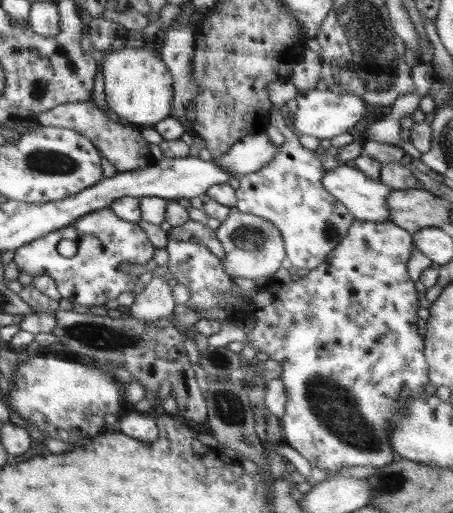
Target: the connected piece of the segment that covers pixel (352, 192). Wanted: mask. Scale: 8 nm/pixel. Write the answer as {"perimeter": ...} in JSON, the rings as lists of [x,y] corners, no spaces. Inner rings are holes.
{"perimeter":[[[338,165],[328,170],[321,181],[328,193],[343,203],[356,220],[389,221],[387,197],[392,189],[379,179],[370,179],[358,168]]]}

